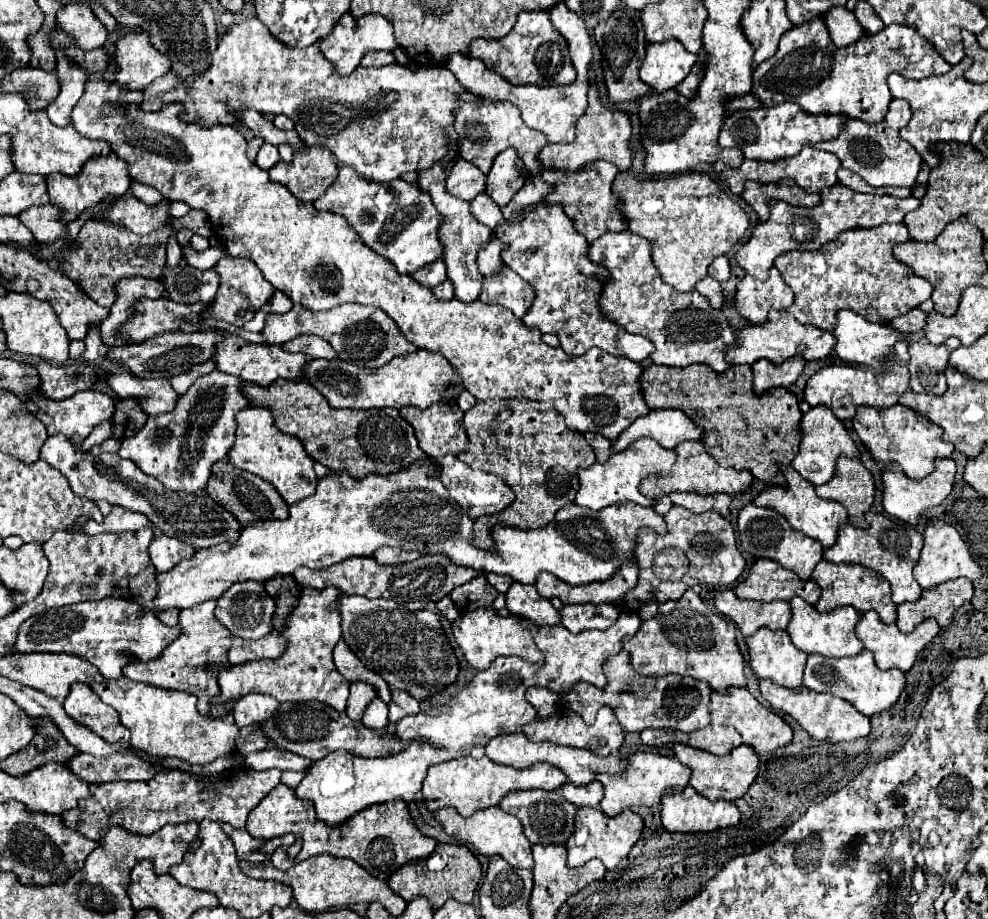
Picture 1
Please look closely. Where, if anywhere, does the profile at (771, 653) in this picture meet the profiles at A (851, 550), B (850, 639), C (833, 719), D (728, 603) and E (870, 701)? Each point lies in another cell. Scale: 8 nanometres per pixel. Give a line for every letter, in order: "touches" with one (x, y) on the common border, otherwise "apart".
A: apart
B: touches (793, 643)
C: touches (780, 685)
D: touches (765, 627)
E: touches (804, 669)

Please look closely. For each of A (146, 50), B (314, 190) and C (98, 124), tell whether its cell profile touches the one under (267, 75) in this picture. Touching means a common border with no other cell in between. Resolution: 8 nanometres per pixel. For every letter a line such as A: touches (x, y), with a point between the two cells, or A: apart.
A: touches (155, 80)
B: touches (327, 149)
C: touches (188, 121)

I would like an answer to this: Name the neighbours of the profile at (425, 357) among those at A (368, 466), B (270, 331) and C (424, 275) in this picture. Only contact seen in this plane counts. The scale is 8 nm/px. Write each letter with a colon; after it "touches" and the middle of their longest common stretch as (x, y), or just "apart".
A: touches (346, 408)
B: touches (374, 367)
C: apart

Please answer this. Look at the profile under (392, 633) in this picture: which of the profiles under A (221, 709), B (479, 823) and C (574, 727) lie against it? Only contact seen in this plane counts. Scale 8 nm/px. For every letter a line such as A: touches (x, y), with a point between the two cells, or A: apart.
A: touches (340, 616)
B: apart
C: apart

